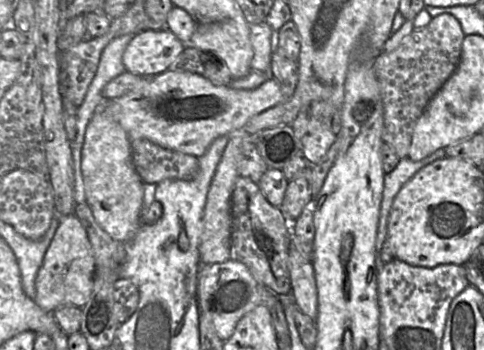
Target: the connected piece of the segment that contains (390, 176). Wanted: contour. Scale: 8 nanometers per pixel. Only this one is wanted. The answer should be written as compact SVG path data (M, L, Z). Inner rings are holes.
M439 149L420 161L412 161L408 157L405 157L399 160L394 170L385 174L375 242L375 268L378 273L385 265L380 257L380 251L384 242L388 239L388 218L394 198L404 184L406 184L420 169L445 157L448 157L445 149Z

